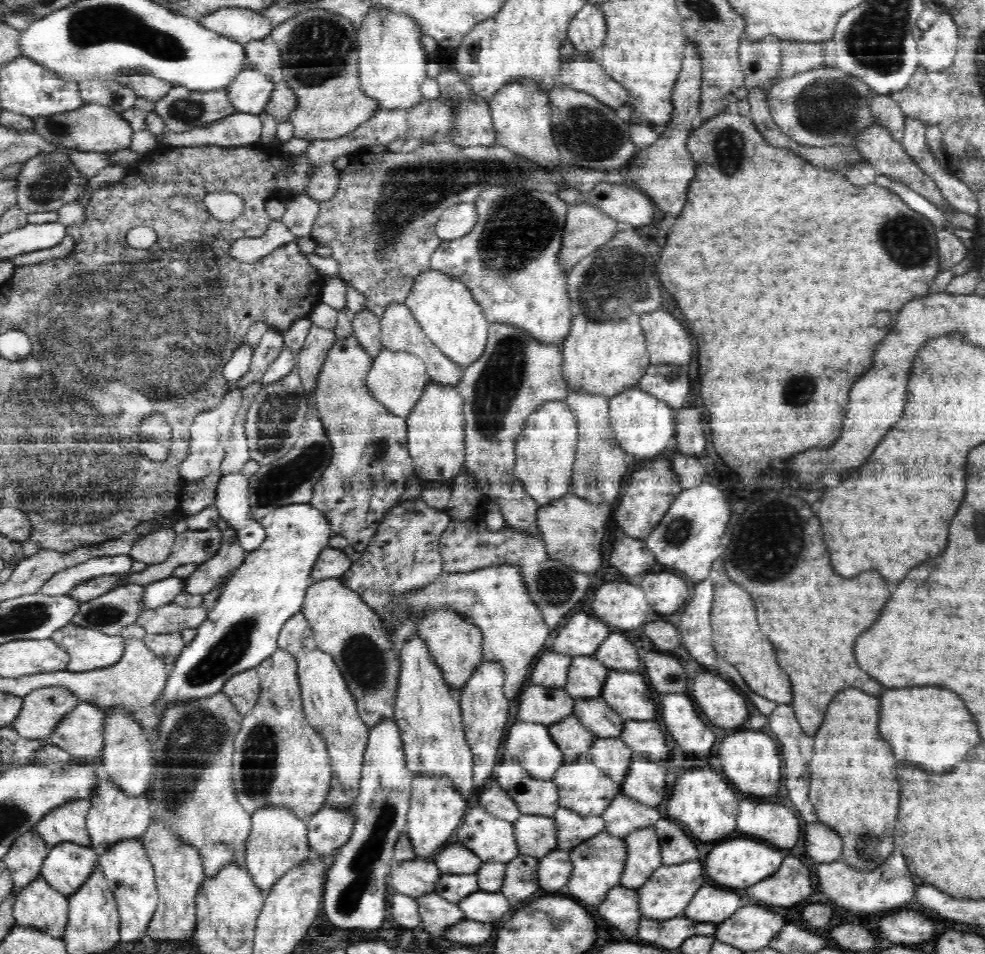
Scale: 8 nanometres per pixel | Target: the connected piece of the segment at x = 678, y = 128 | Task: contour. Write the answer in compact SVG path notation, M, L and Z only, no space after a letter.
M687 41L684 51L684 62L682 70L678 74L676 84L672 89L673 113L666 124L665 131L660 135L652 146L642 148L640 156L632 160L630 168L625 174L630 174L630 180L638 184L638 188L647 194L654 204L658 206L660 212L678 216L686 204L686 190L688 190L688 178L692 178L696 171L696 161L688 151L687 142L689 134L694 130L692 120L699 114L700 82L701 82L701 61L699 52Z

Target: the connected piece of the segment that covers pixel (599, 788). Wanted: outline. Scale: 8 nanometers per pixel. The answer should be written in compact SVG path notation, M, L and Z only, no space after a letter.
M587 757L564 762L556 771L553 781L559 790L559 805L584 817L601 815L620 793L620 787Z

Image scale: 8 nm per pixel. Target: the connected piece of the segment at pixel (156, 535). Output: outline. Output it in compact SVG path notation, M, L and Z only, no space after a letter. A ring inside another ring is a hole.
M162 528L142 536L132 544L129 555L147 565L164 562L171 553L173 542L178 536L173 528Z

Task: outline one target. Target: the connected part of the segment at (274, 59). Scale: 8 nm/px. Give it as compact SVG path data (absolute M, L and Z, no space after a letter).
M271 36L252 39L244 45L246 66L257 70L274 83L283 80L282 53Z

